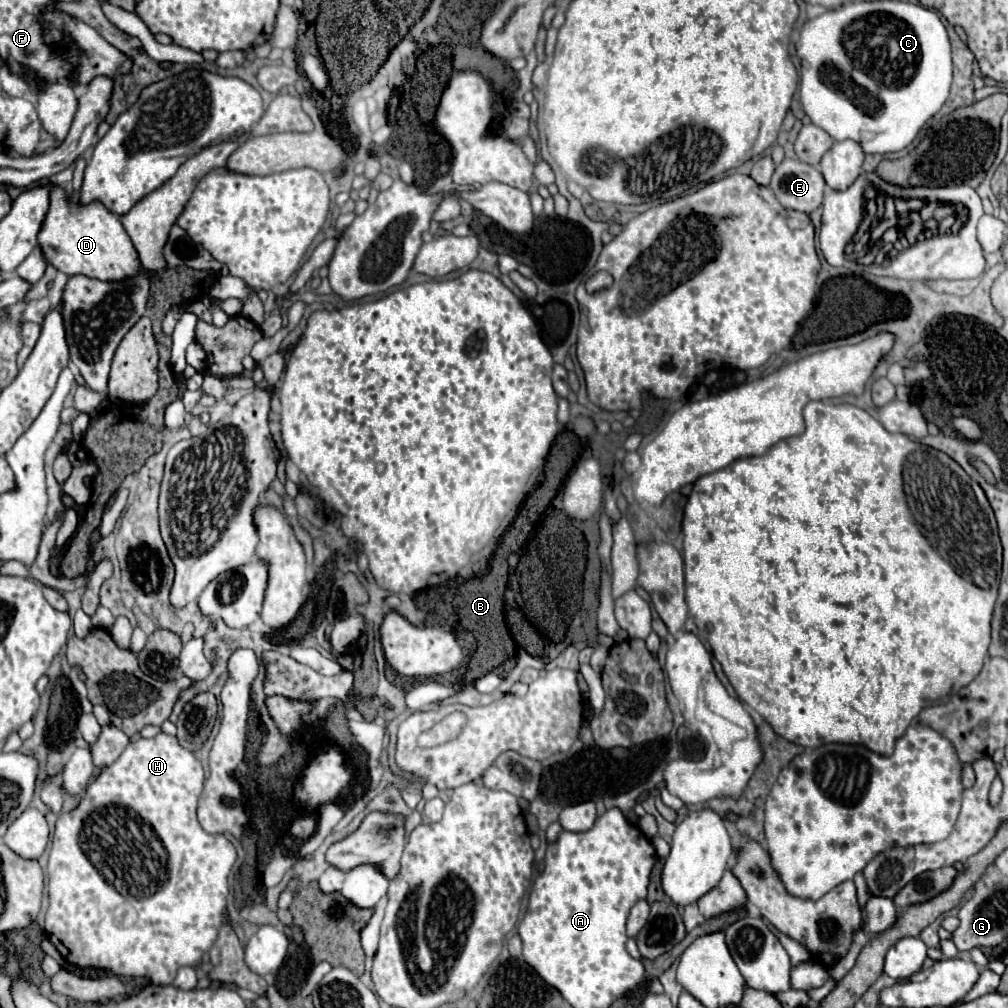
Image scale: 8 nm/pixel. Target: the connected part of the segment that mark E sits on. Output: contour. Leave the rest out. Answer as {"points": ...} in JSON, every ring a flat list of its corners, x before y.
{"points":[[784,159,776,167,770,183,774,197,786,209,802,213,812,213,820,207,824,187,822,173,800,159]]}

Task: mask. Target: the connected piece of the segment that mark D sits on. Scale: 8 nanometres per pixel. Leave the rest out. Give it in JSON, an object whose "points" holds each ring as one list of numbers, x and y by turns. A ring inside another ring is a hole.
{"points":[[54,187,50,193,50,211,38,235,38,245,46,259,66,275,86,275,100,281,124,281,142,273,140,257,128,237,118,215,110,213,102,203,70,205,66,191]]}

